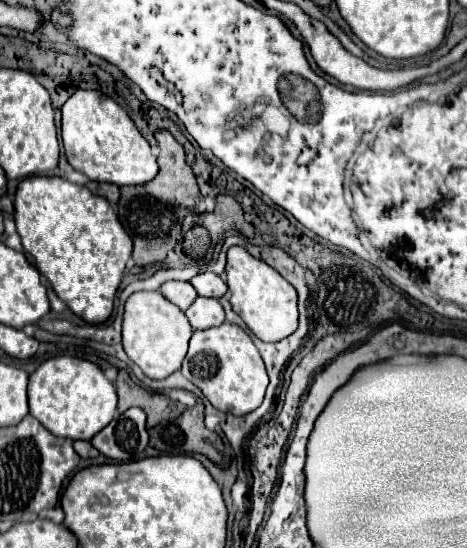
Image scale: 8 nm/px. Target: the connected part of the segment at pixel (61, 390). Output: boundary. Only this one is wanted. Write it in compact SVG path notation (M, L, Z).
M56 356L40 364L40 368L30 374L28 406L30 414L54 436L90 440L114 418L116 390L96 364L82 358Z

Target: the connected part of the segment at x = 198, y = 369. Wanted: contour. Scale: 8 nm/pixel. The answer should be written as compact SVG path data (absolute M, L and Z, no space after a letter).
M230 322L206 330L194 330L190 350L182 364L182 374L202 390L216 410L232 416L244 416L256 410L262 404L268 386L268 374L258 348L240 326Z

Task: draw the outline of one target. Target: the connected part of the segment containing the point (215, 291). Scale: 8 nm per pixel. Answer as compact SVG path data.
M204 272L204 274L198 274L190 280L190 284L196 288L198 296L212 296L212 298L220 298L226 294L228 286L226 282L214 274L214 272Z

